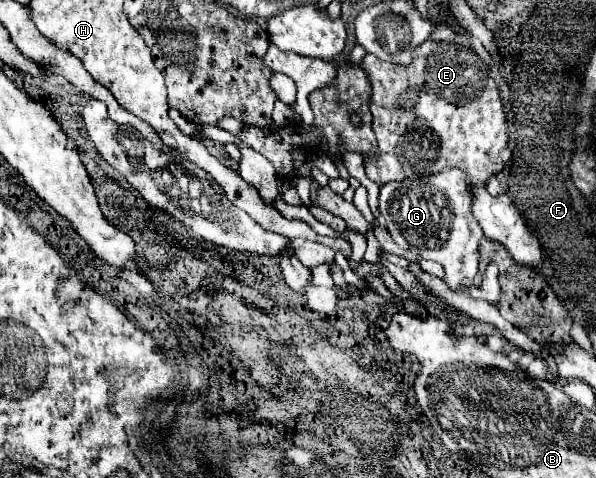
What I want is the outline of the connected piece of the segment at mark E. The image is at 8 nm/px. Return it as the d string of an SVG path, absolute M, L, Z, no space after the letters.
M440 23L436 31L416 47L412 55L412 63L408 67L388 63L376 59L374 55L366 53L360 67L368 75L372 93L370 93L370 113L372 113L372 129L376 133L378 151L374 157L364 157L366 175L378 183L402 181L412 177L436 175L442 169L462 169L476 181L486 181L492 171L502 171L502 149L508 143L508 133L504 127L504 111L500 103L500 95L496 91L496 83L492 75L478 75L480 61L478 61L478 41L470 35L458 35L446 23Z

